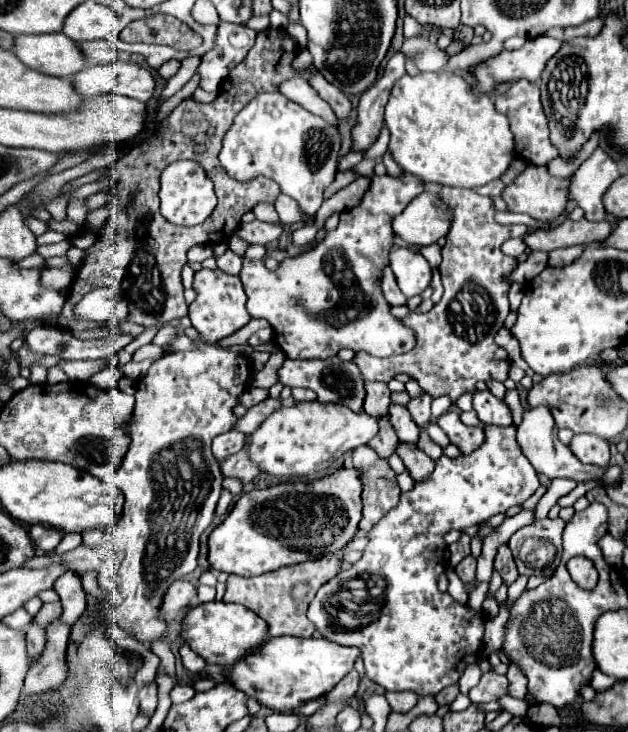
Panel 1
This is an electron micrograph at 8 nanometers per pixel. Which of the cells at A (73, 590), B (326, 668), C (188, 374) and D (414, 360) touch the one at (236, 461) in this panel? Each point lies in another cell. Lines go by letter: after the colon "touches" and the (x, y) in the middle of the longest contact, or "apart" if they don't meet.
A: apart
B: apart
C: touches (221, 470)
D: apart

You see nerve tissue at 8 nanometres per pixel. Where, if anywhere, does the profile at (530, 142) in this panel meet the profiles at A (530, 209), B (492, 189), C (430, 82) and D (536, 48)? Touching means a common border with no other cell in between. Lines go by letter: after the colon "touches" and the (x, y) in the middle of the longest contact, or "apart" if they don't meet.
A: touches (537, 164)
B: apart
C: touches (509, 124)
D: touches (527, 79)

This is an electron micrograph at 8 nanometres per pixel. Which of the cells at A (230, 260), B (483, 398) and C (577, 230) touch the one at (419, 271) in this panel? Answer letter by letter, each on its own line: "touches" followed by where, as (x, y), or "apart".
A: apart
B: apart
C: apart

